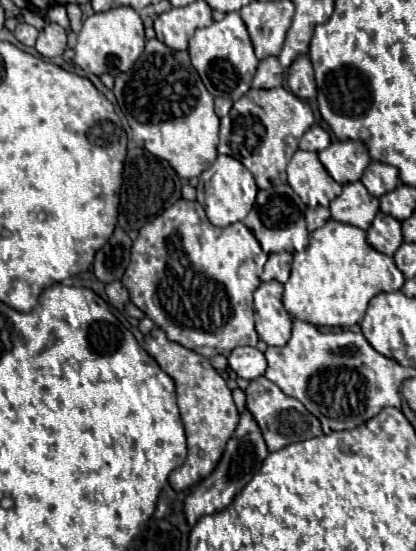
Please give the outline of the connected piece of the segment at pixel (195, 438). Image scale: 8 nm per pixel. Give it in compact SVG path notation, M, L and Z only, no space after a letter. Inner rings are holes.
M159 327L145 335L145 351L159 363L159 367L175 381L177 387L177 405L187 433L187 459L181 467L171 471L169 483L175 491L183 491L193 487L213 471L215 463L223 455L227 439L232 437L237 427L239 413L233 403L231 389L227 387L223 377L213 369L207 357L169 341Z

